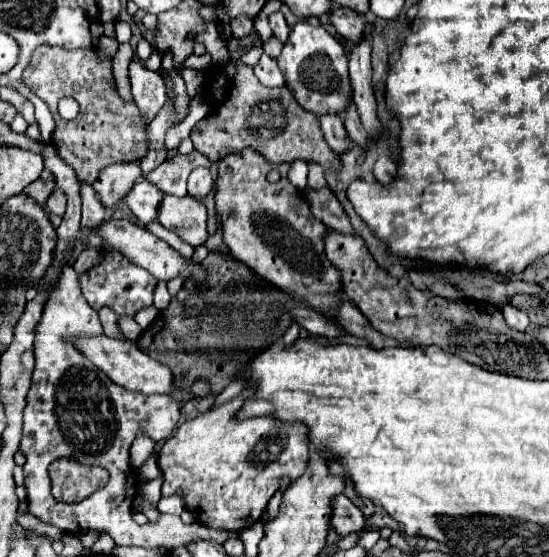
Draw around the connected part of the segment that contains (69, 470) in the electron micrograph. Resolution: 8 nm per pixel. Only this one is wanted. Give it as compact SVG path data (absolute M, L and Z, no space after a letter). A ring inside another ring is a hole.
M57 459L49 465L53 497L63 503L75 503L105 487L109 475L103 467L79 465L73 459Z

